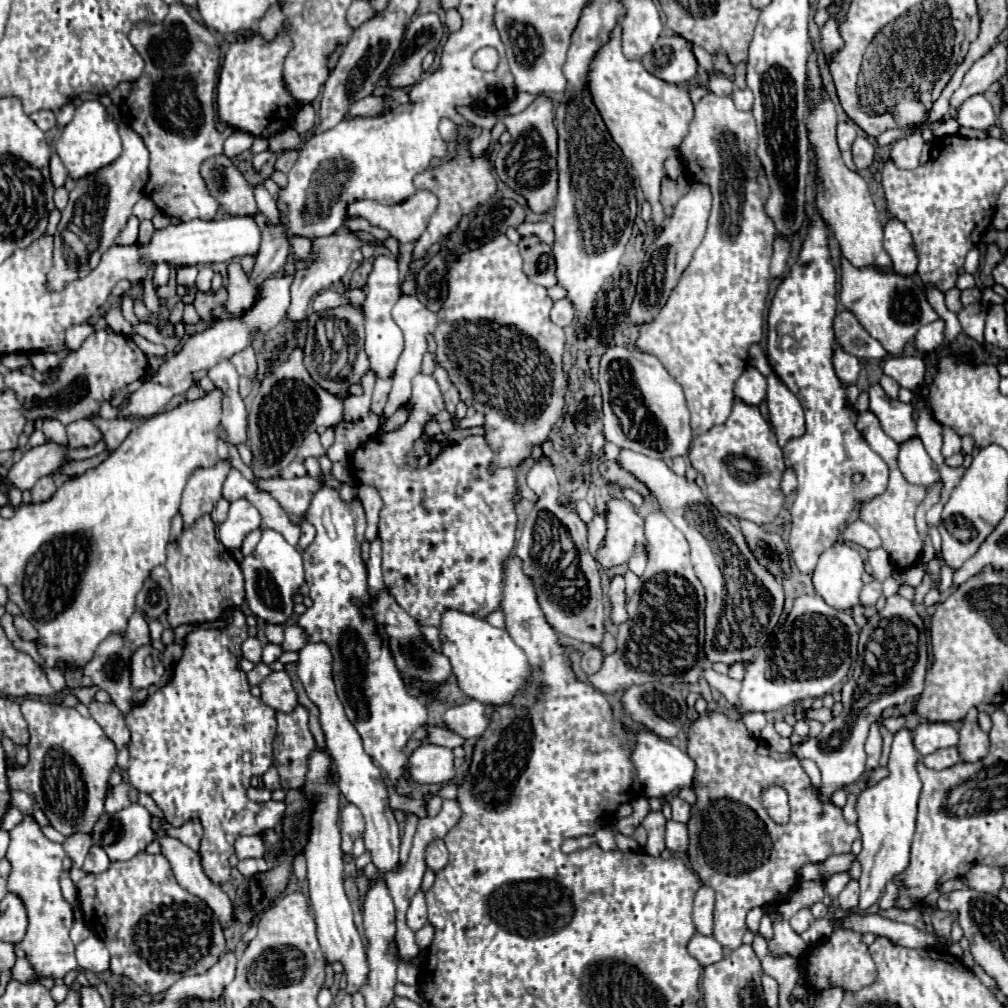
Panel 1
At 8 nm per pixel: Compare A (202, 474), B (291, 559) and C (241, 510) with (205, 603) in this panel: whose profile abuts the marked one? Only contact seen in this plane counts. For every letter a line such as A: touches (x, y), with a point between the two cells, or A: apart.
A: touches (195, 520)
B: touches (242, 580)
C: touches (220, 541)

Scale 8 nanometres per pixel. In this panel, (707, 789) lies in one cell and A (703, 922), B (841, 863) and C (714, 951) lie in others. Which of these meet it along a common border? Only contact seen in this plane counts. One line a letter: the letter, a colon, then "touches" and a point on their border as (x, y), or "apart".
A: touches (714, 905)
B: touches (834, 855)
C: touches (717, 940)

